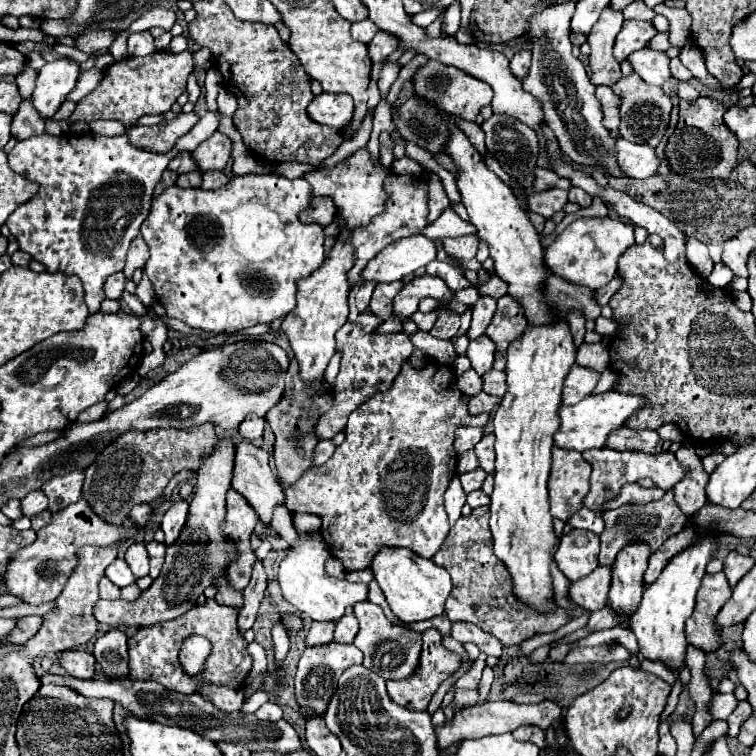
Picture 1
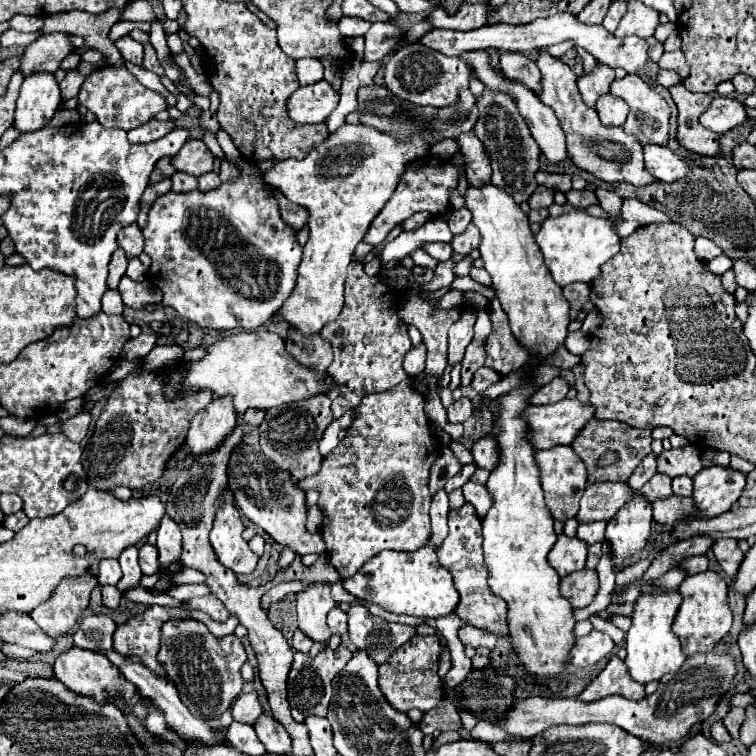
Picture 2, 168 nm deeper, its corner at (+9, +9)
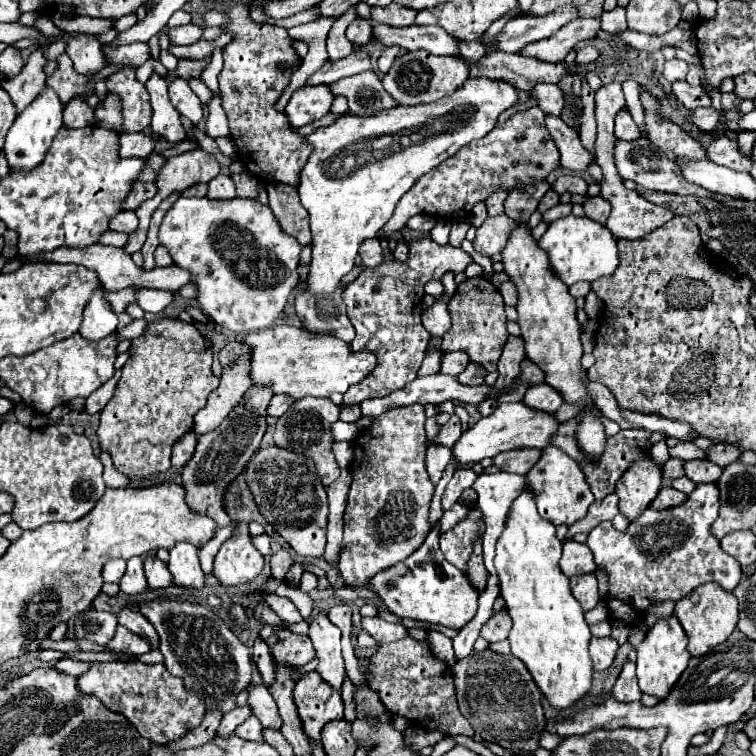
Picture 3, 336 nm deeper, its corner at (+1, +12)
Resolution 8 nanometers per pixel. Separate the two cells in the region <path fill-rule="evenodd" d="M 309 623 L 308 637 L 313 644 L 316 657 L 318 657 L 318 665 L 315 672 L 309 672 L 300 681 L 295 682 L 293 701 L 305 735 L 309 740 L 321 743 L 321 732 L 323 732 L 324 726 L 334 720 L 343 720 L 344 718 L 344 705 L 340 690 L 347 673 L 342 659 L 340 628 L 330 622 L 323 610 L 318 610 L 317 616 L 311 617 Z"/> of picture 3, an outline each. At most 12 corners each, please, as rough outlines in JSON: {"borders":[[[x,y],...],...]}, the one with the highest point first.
{"borders":[[[323,610],[309,619],[315,673],[334,690],[346,680],[340,628]],[[315,672],[295,682],[305,735],[321,743],[326,724],[344,718],[340,691]]]}

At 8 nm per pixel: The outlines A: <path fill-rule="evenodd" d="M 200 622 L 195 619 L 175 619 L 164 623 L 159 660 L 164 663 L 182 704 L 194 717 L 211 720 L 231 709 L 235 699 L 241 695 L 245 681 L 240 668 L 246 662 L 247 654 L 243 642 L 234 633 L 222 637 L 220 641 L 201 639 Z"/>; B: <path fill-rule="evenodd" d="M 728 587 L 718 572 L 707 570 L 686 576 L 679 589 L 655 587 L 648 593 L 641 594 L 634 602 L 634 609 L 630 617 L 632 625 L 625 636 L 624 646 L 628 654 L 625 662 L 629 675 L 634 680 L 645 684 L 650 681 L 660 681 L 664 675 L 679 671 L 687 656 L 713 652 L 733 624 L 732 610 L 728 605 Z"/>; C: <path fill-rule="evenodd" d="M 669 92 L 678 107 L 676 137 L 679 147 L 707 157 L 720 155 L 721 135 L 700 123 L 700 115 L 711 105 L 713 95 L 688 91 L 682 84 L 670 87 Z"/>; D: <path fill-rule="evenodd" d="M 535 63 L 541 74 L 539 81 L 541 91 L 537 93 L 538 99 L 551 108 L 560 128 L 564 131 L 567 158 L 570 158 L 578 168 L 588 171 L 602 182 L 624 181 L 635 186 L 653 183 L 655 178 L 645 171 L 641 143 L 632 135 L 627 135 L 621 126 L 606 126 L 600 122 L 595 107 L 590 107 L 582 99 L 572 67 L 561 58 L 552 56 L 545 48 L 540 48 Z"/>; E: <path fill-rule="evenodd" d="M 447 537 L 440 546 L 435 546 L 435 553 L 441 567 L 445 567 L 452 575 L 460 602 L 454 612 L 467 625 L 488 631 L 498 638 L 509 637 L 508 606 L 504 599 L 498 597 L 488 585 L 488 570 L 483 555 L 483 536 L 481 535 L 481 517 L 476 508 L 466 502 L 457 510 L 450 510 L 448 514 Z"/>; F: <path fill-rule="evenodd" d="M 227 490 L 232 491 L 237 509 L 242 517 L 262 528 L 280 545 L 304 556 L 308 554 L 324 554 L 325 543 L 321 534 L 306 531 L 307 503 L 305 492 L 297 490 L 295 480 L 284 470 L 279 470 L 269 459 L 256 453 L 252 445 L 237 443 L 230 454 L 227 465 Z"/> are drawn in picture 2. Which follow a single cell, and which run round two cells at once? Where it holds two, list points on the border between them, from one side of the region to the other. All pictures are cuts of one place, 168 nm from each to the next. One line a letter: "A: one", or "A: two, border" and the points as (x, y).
A: one
B: two, border (679, 589), (681, 603), (671, 622), (670, 628), (686, 656)
C: one
D: one
E: one
F: one

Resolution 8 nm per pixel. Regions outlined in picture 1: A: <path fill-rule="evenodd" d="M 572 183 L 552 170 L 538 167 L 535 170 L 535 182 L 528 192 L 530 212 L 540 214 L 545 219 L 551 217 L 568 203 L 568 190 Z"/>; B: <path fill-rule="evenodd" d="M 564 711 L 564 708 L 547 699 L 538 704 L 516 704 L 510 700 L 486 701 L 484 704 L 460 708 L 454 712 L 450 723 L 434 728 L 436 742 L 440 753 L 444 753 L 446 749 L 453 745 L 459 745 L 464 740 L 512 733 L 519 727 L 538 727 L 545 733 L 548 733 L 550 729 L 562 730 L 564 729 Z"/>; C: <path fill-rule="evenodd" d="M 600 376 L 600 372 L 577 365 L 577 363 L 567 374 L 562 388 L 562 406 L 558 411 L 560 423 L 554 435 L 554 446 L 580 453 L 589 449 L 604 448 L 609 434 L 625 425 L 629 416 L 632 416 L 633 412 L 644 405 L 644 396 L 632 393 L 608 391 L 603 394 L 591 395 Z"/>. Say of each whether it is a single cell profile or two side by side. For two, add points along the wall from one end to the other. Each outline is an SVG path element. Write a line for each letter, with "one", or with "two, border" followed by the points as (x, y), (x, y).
A: two, border (531, 191), (542, 191), (552, 187), (567, 191)
B: one
C: two, border (590, 395), (586, 395), (577, 403), (562, 405)

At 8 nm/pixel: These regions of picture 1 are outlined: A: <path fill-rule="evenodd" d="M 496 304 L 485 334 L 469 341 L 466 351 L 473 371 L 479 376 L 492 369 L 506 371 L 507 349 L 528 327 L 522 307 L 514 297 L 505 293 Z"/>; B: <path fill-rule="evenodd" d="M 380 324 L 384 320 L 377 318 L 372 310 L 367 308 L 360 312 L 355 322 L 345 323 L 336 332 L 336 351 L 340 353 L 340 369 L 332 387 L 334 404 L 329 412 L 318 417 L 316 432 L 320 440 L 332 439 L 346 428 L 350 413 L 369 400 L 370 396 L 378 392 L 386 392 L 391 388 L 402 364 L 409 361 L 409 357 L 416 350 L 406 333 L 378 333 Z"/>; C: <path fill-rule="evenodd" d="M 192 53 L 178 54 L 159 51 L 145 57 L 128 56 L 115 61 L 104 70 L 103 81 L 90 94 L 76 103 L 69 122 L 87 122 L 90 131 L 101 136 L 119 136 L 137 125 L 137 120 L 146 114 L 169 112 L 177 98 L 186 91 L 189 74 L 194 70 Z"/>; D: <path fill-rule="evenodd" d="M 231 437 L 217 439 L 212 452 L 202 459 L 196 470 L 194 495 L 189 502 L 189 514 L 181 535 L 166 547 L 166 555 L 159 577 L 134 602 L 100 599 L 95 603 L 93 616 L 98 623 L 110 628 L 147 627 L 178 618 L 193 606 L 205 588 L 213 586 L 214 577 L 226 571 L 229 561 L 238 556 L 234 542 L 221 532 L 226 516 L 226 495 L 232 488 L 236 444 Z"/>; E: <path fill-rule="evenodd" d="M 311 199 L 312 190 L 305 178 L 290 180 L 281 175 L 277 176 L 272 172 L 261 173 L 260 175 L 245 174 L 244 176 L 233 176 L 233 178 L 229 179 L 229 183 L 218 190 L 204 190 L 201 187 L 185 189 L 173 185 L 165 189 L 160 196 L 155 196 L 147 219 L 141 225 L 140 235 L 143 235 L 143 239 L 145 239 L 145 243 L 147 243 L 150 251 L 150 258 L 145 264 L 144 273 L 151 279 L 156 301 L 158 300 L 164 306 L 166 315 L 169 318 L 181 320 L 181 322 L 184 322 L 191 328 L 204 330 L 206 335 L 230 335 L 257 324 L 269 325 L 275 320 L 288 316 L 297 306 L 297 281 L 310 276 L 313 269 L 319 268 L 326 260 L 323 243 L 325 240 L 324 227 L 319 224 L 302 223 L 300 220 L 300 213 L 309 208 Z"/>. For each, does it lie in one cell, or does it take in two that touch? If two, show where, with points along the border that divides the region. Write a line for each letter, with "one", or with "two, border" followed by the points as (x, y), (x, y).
A: two, border (484, 334), (495, 345), (493, 368)
B: one
C: two, border (88, 122), (96, 119), (115, 119), (126, 129)
D: one
E: one

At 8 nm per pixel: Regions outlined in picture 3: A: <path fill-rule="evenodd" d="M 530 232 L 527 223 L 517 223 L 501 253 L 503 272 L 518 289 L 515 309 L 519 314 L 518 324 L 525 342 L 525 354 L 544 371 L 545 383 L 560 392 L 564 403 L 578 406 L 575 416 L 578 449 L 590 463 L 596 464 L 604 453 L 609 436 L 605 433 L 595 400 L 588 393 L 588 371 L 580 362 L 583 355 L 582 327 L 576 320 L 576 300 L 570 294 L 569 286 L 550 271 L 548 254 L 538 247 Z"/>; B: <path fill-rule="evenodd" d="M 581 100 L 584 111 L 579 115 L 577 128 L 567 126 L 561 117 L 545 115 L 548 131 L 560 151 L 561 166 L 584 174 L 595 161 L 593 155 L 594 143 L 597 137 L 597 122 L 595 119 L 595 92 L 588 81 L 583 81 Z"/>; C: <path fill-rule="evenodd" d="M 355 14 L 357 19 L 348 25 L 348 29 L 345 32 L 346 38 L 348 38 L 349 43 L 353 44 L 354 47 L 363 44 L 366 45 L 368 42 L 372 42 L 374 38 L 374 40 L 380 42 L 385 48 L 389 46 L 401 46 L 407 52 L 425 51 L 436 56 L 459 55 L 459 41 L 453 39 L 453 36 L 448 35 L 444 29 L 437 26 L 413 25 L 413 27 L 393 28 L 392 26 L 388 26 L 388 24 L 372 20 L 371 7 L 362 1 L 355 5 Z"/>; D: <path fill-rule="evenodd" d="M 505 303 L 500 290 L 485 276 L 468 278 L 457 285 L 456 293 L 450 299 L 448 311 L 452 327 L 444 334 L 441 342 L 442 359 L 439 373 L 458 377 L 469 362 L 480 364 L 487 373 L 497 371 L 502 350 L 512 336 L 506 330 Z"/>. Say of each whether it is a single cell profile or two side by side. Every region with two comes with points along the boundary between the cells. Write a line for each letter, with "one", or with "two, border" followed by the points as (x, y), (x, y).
A: one
B: two, border (577, 127), (581, 143), (592, 153)
C: two, border (357, 19), (362, 18), (368, 23), (372, 38)
D: two, border (444, 353), (460, 349), (467, 355), (470, 361)

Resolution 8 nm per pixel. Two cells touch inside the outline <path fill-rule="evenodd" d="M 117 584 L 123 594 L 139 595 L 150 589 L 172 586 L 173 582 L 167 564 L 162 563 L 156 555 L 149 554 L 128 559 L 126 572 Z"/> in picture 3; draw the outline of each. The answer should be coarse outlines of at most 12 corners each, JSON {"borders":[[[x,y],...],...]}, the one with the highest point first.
{"borders":[[[144,556],[148,589],[173,585],[167,564]],[[144,557],[127,560],[117,583],[123,594],[150,590],[143,570]]]}

